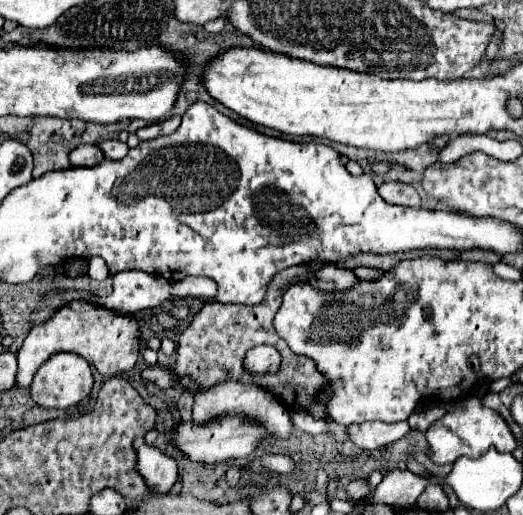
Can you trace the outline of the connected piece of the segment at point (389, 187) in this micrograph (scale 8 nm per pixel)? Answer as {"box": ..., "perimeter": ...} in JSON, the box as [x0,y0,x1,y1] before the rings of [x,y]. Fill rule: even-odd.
{"box":[379,182,421,206],"perimeter":[[[385,182],[379,186],[379,196],[389,202],[389,204],[399,204],[399,206],[421,206],[421,198],[417,190],[411,184],[403,182]]]}

